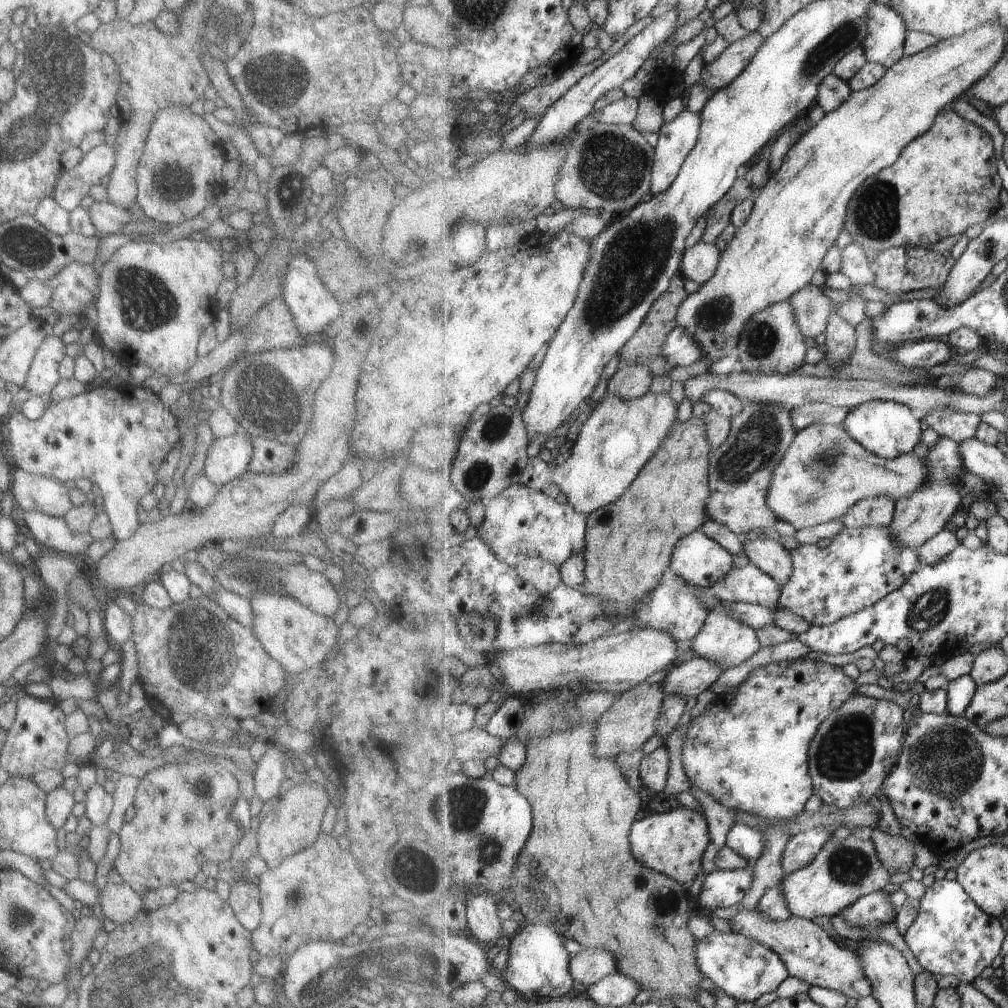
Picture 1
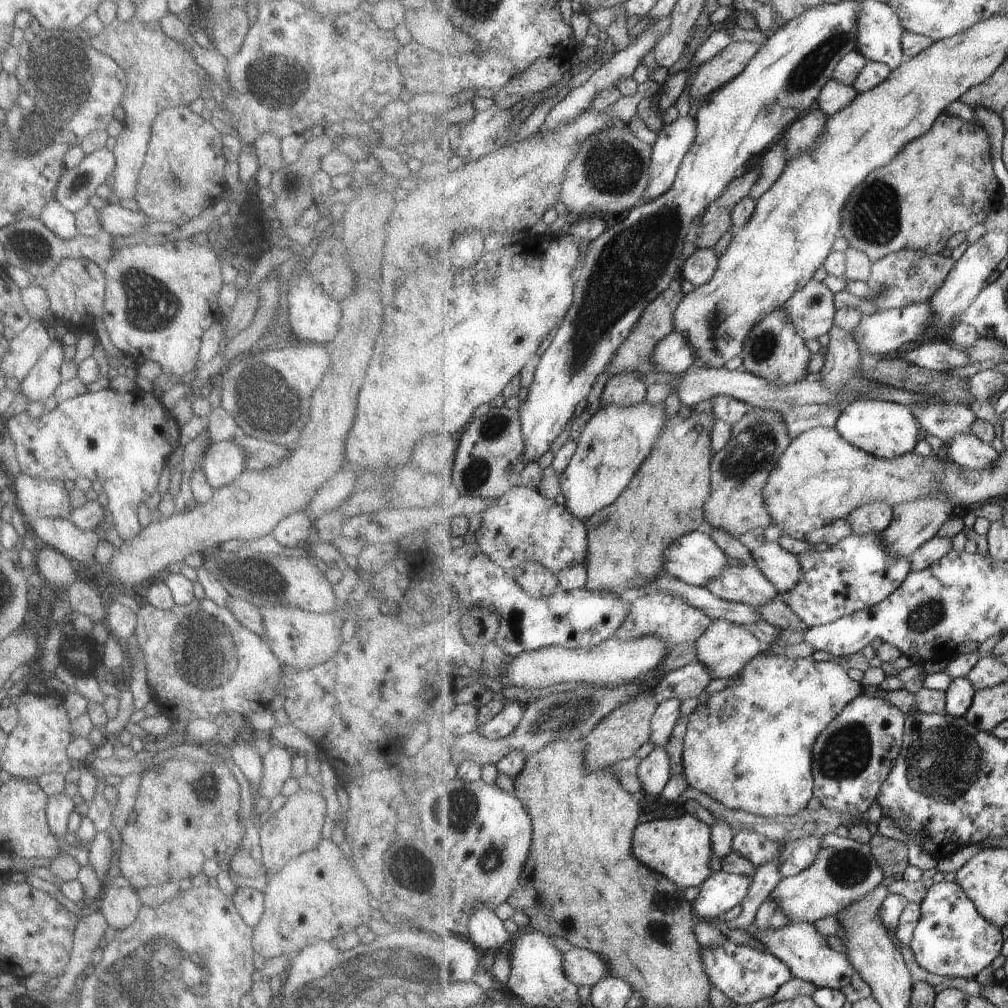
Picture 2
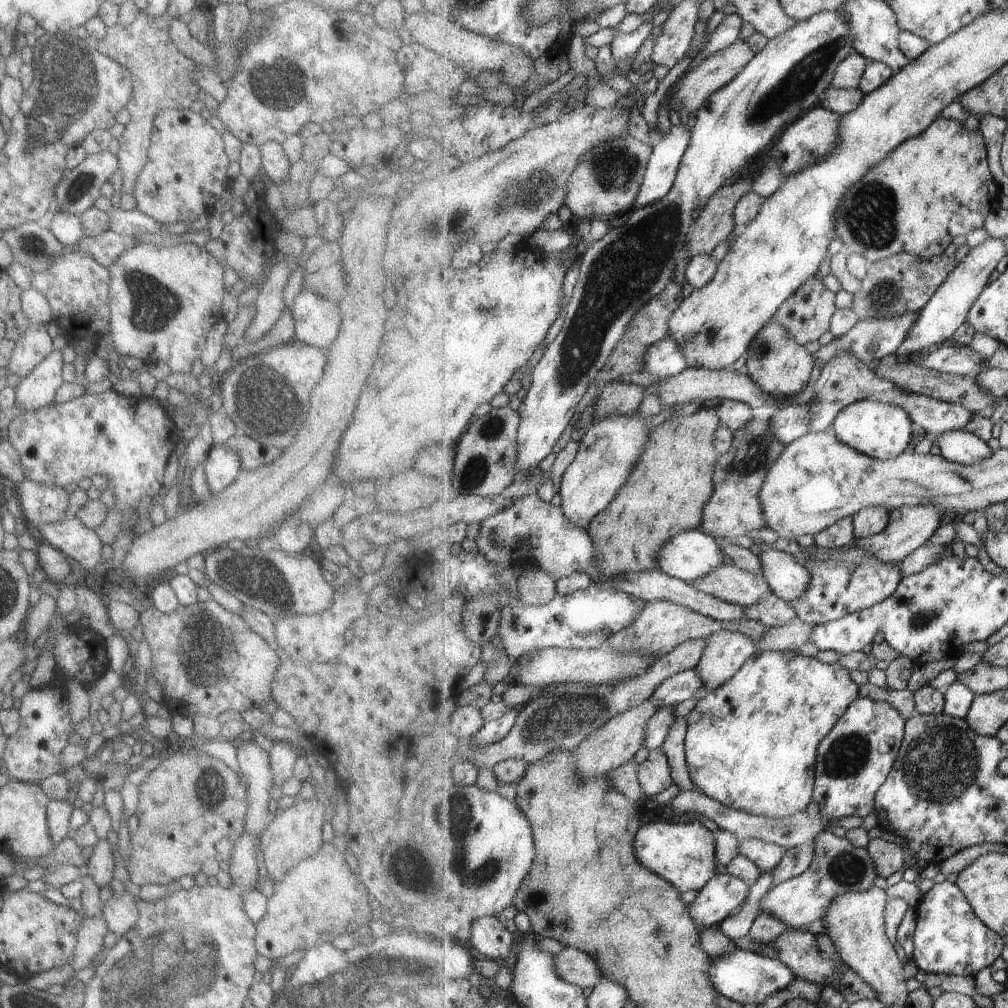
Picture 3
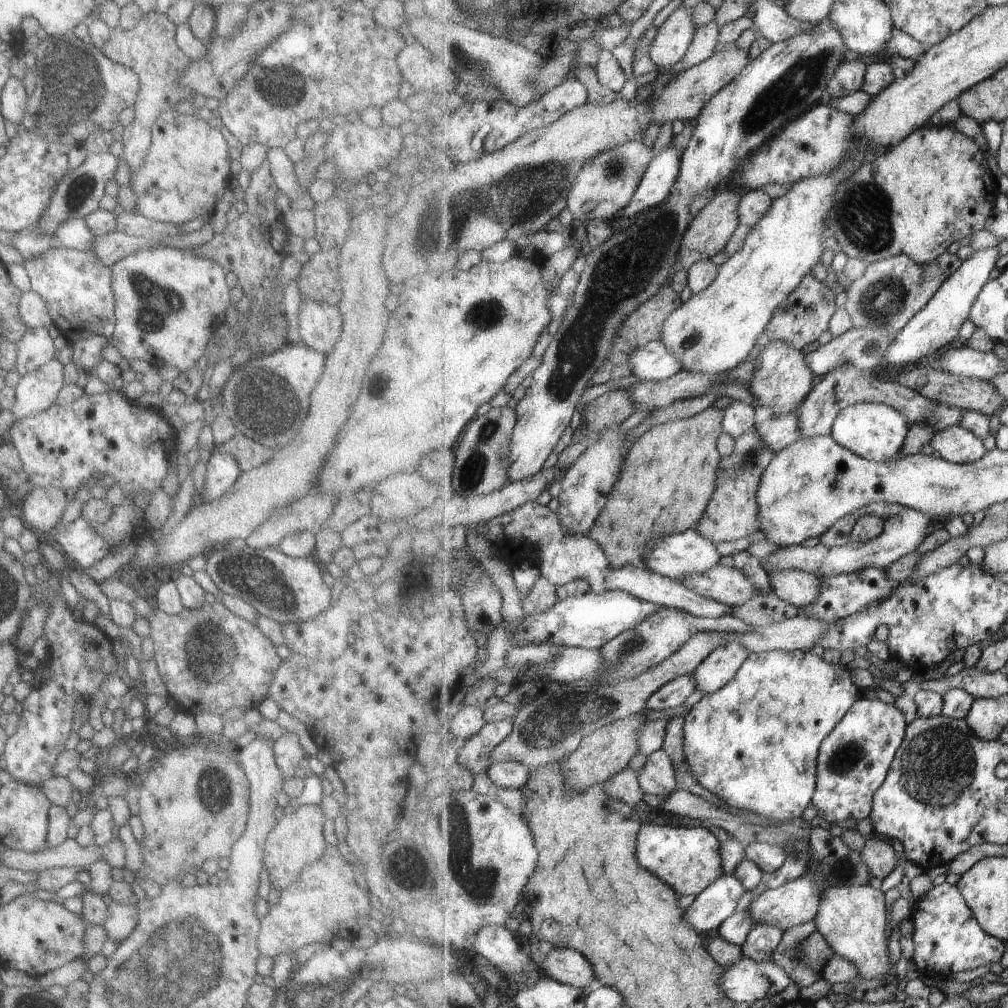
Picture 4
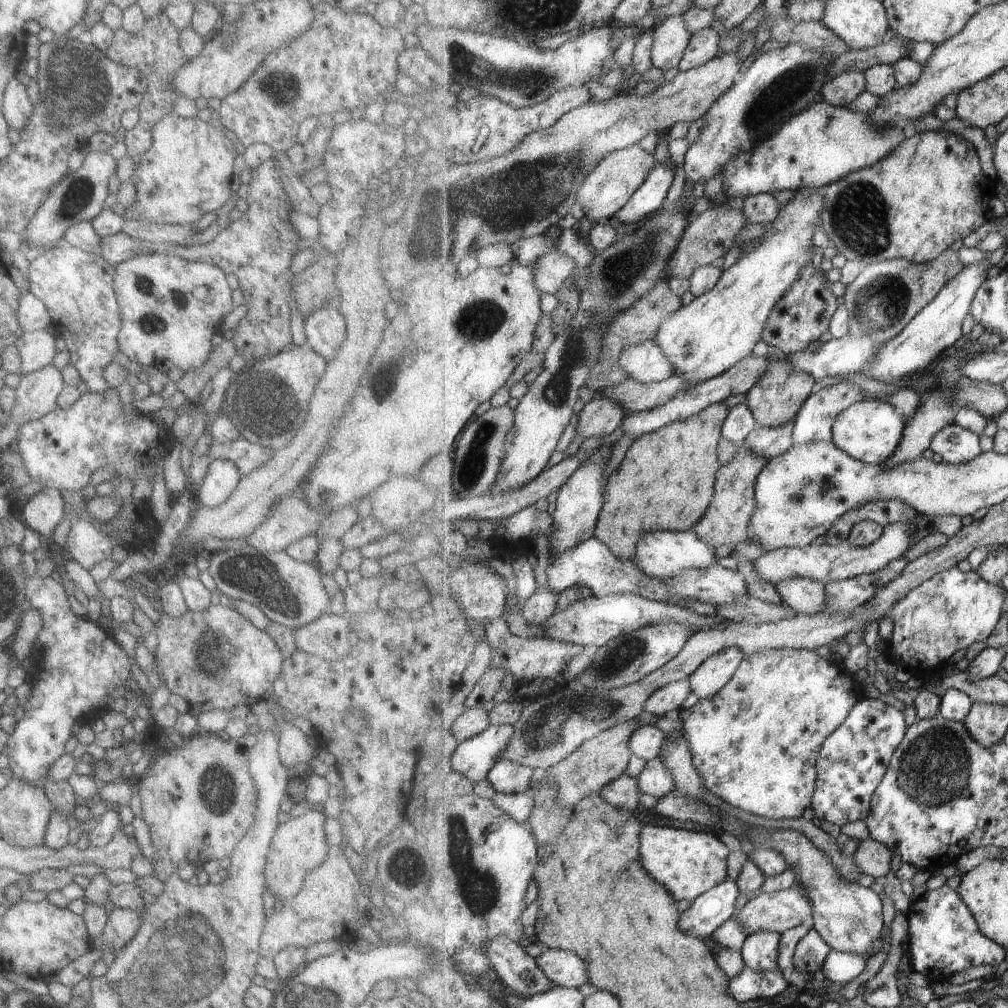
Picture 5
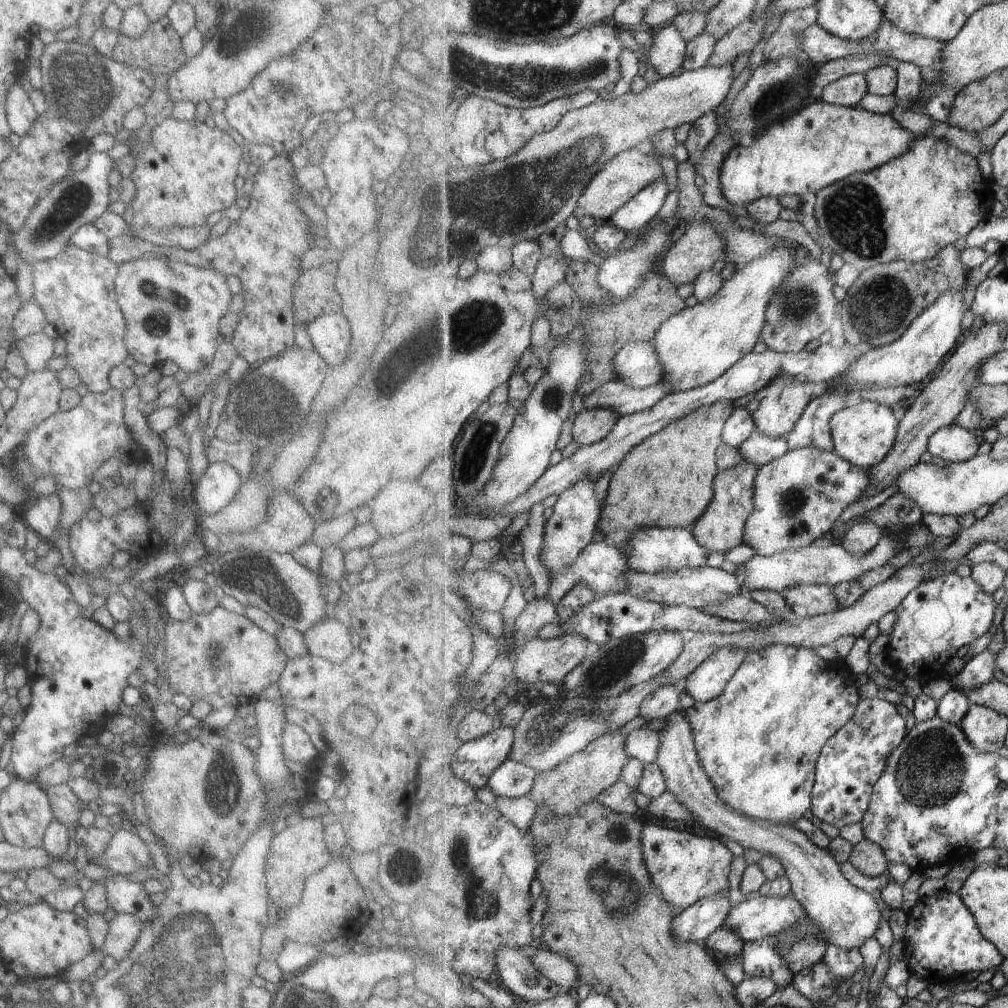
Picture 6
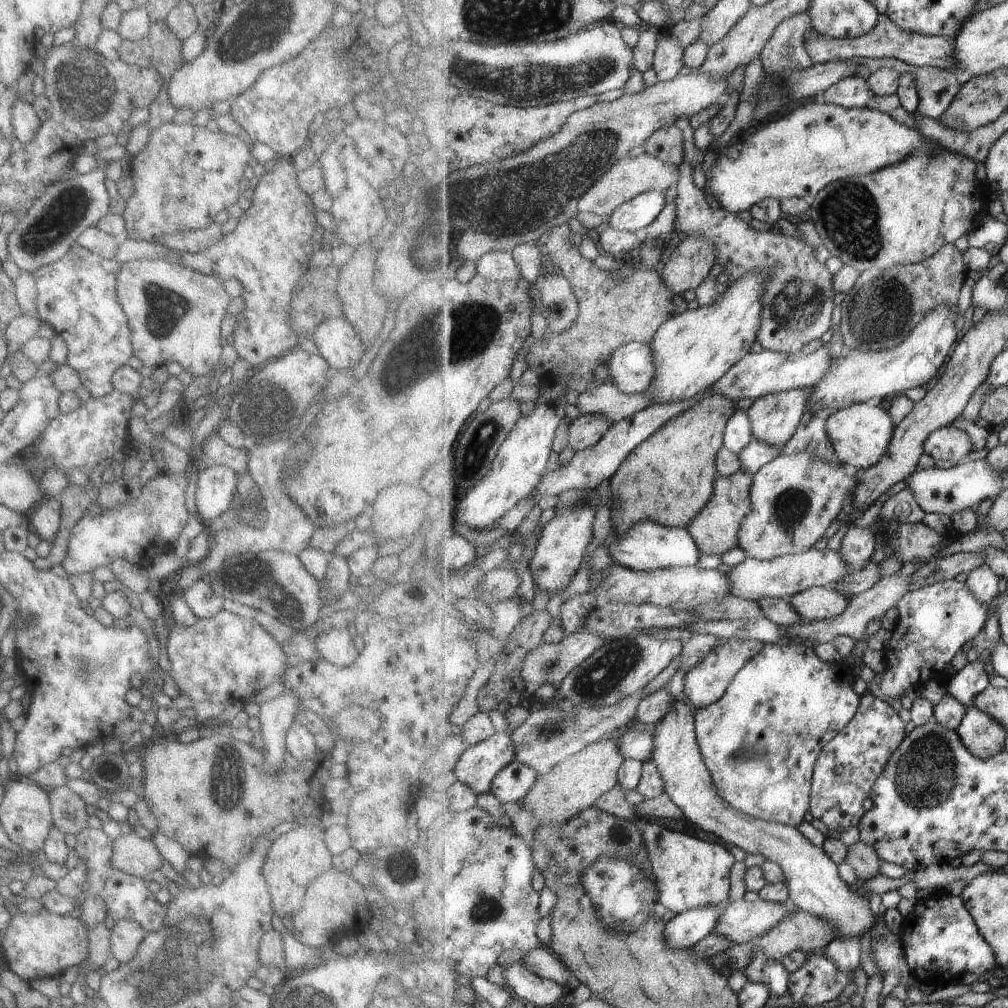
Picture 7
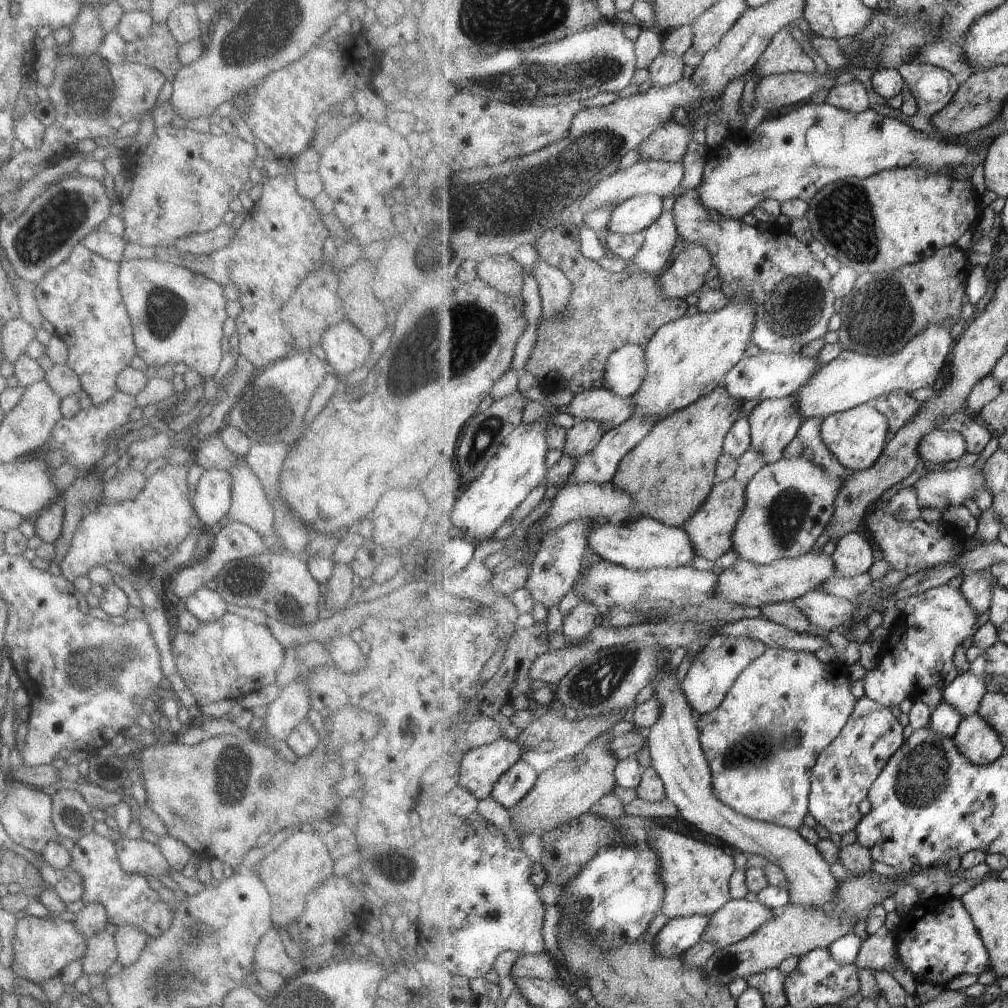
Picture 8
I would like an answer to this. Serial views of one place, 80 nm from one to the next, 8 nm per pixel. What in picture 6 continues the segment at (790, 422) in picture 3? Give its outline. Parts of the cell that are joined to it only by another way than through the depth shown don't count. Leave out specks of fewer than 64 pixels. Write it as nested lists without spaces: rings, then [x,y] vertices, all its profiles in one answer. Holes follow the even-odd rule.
[[[755,431],[739,448],[742,458],[748,463],[755,463],[759,468],[781,458],[790,450],[788,437],[771,437]]]

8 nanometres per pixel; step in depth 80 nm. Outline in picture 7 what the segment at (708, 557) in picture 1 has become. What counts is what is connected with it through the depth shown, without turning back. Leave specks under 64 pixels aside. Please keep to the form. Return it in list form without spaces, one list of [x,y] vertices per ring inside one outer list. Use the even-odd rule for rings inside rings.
[[[643,520],[624,532],[623,536],[614,535],[614,537],[615,540],[608,548],[611,556],[619,565],[629,567],[631,570],[650,571],[695,566],[703,555],[696,539],[685,527],[668,527],[655,521]]]

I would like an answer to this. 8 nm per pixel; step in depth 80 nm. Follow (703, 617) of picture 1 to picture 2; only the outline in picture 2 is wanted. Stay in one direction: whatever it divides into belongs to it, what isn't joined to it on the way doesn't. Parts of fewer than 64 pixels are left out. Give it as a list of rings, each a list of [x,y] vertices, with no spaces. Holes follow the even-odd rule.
[[[653,589],[643,597],[637,597],[630,605],[627,620],[613,637],[616,639],[638,639],[656,636],[667,642],[669,650],[683,643],[695,643],[712,625],[713,619],[704,610],[692,607],[685,599]]]

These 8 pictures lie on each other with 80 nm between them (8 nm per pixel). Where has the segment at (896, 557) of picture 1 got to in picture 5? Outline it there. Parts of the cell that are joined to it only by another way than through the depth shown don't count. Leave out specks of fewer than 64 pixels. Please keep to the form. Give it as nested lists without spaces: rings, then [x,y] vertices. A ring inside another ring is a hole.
[[[875,573],[859,575],[845,581],[826,583],[827,608],[821,613],[848,613],[868,603],[876,595],[879,586]]]

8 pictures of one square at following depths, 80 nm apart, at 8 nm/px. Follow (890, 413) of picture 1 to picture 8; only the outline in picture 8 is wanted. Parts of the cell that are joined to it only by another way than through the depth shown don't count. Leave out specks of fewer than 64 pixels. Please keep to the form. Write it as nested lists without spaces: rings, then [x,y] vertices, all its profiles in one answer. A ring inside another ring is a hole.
[[[863,403],[855,408],[832,414],[822,422],[822,437],[839,462],[852,472],[871,468],[888,444],[890,420],[873,404]]]

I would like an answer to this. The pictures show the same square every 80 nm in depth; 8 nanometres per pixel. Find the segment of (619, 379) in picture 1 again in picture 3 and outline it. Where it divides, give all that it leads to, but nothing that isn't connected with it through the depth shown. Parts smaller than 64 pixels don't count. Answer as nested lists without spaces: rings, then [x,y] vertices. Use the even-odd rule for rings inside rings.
[[[628,382],[604,384],[601,393],[595,399],[593,419],[606,419],[611,415],[631,417],[643,404],[645,388]]]

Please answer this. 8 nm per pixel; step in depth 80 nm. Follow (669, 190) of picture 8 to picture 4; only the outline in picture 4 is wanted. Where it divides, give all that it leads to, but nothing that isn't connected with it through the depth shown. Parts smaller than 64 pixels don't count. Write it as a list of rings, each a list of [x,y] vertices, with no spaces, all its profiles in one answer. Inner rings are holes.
[[[640,140],[628,142],[622,147],[613,147],[597,155],[581,170],[575,186],[568,198],[568,210],[573,214],[574,222],[586,223],[593,219],[613,221],[632,201],[636,190],[648,172],[648,166],[654,159],[653,150]]]

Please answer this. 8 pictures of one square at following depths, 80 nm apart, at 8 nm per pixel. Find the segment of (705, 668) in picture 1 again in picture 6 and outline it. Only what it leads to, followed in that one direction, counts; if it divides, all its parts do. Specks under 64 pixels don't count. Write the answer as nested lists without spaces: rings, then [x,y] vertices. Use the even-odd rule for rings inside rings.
[[[687,679],[678,680],[673,685],[663,685],[645,697],[641,703],[641,715],[649,720],[667,720],[669,714],[683,710],[681,694],[685,693]]]

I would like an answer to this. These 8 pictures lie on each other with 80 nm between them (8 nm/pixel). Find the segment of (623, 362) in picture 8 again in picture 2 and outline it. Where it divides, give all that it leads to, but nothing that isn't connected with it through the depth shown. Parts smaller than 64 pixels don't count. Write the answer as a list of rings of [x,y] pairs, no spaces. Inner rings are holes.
[[[675,330],[656,346],[650,359],[651,367],[680,376],[697,365],[696,354],[692,348],[687,339]]]

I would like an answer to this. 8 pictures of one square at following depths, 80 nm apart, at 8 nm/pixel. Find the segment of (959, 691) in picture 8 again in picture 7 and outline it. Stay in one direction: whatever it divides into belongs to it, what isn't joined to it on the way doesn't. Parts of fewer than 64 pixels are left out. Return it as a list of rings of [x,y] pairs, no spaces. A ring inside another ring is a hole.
[[[977,659],[973,663],[966,664],[955,673],[956,675],[947,686],[947,694],[953,695],[968,709],[975,708],[975,697],[979,696],[991,684],[989,674],[985,670],[985,663]]]

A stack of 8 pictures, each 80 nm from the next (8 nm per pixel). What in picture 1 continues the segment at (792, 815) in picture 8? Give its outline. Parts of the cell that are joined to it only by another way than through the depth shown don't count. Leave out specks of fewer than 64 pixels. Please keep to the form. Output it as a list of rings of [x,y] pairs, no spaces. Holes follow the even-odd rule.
[[[809,659],[795,660],[795,662],[771,663],[759,670],[754,670],[743,684],[739,684],[735,688],[731,688],[727,694],[716,695],[716,698],[705,708],[698,716],[693,717],[688,728],[685,746],[682,750],[683,764],[685,772],[691,781],[693,787],[700,788],[708,792],[714,799],[717,799],[722,805],[733,809],[735,812],[751,813],[759,815],[764,819],[771,821],[785,821],[795,818],[805,810],[805,804],[809,802],[809,798],[815,793],[814,780],[810,773],[809,766],[809,749],[813,739],[816,737],[820,726],[829,718],[829,715],[839,710],[845,702],[847,702],[855,693],[857,693],[856,679],[852,680],[840,666],[822,663],[820,661],[812,661]]]

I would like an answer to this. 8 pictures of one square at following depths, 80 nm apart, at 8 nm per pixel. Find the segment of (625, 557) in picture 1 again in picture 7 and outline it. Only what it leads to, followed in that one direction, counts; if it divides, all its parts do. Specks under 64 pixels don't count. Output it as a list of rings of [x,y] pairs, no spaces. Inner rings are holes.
[[[709,395],[670,418],[642,442],[609,480],[613,532],[623,536],[643,520],[668,527],[685,527],[708,505],[717,484],[716,460],[724,446],[728,422],[737,414],[737,401]]]

